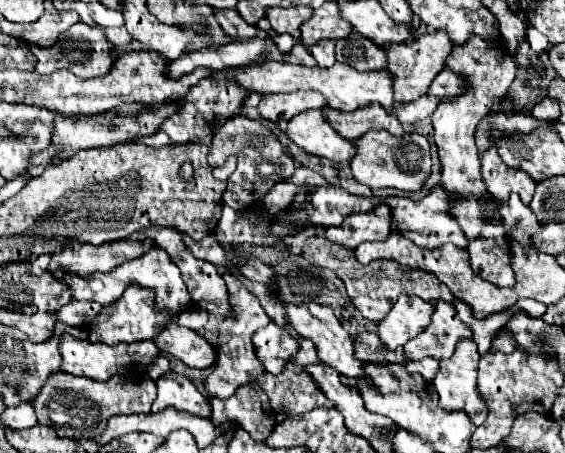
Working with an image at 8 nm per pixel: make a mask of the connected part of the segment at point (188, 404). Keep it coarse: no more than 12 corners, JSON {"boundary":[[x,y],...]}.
{"boundary":[[183,374],[157,380],[151,410],[209,418],[209,400]]}

